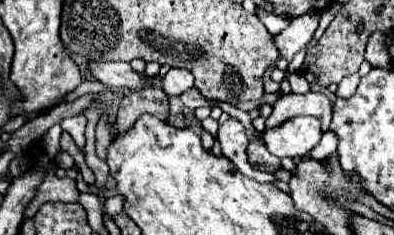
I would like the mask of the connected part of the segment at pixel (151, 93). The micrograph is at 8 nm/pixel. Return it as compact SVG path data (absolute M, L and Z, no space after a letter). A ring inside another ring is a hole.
M144 88L142 92L130 92L122 98L120 110L114 122L114 132L124 134L128 132L130 126L142 116L142 114L152 114L160 120L168 120L168 96L166 92L158 88Z

